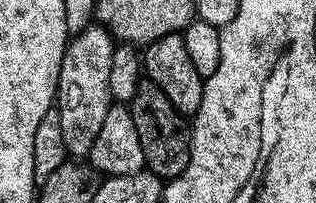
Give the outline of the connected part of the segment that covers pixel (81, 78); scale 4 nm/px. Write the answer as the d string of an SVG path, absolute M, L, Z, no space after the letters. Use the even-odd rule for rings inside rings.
M97 24L88 25L66 43L66 51L60 64L56 109L60 116L60 132L64 134L66 152L71 159L82 160L89 155L92 144L96 140L96 132L100 132L100 124L104 124L104 116L108 116L110 111L112 99L108 88L108 75L112 72L112 52L115 45L115 39L110 37L103 26Z

